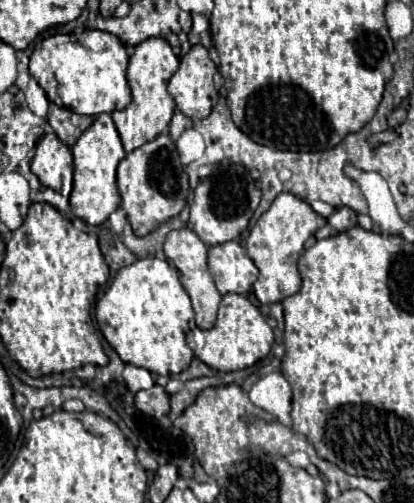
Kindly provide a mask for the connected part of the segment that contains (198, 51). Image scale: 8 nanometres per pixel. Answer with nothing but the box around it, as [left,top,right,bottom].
[168,46,218,120]

